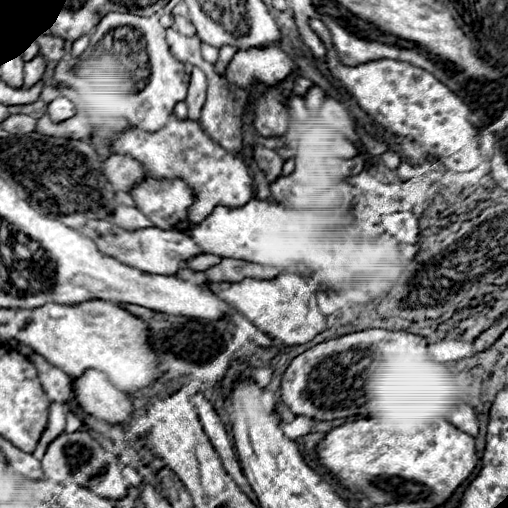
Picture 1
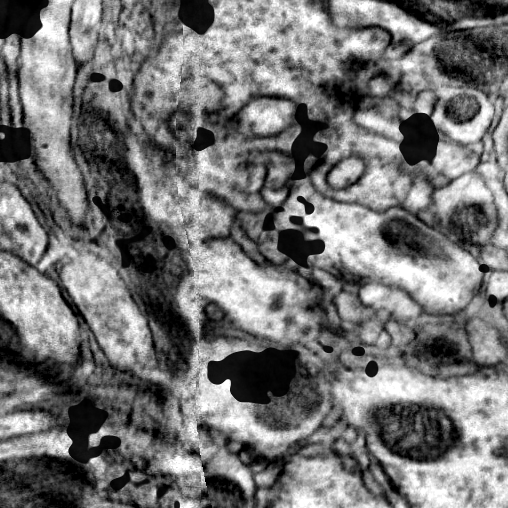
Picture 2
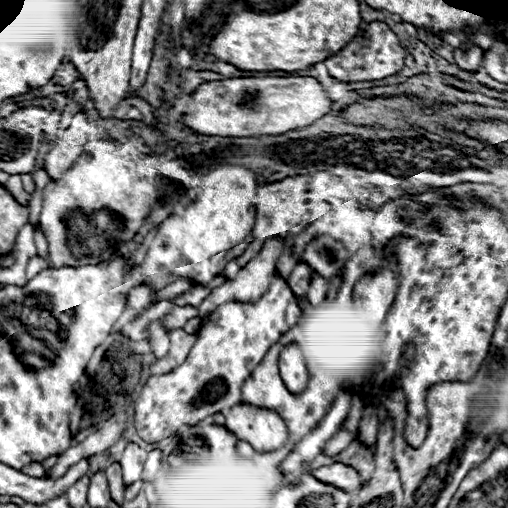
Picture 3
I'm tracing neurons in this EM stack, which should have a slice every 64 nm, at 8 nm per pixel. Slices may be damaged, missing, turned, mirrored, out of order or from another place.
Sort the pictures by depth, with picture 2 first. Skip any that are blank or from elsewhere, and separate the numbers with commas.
2, 3, 1

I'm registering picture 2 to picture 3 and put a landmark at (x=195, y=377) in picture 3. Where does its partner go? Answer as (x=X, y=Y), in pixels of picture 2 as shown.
(x=396, y=257)

